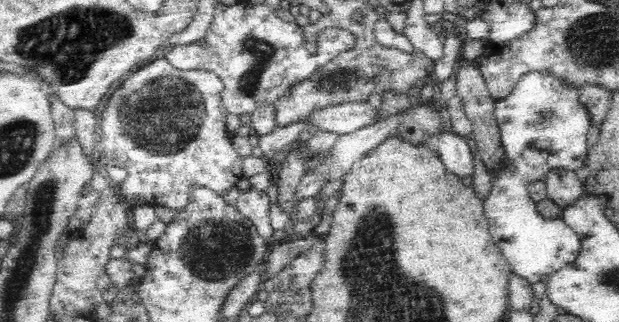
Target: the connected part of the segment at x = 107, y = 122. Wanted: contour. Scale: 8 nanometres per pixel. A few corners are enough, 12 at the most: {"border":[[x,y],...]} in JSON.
{"border":[[161,53],[100,116],[131,204],[243,177],[223,81]]}

